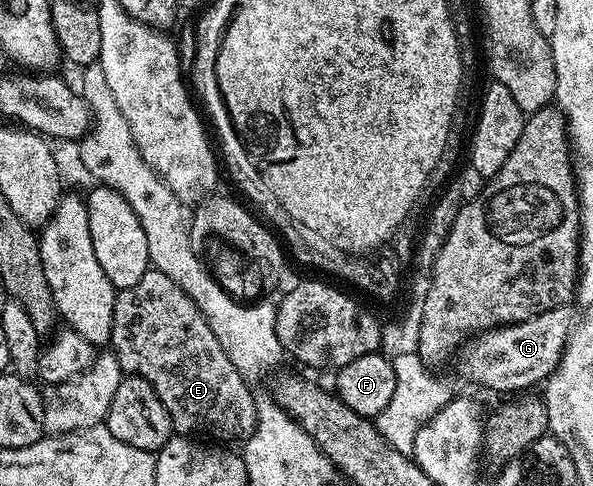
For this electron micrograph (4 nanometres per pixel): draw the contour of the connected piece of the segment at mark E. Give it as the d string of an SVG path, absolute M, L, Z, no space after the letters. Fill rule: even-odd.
M150 269L143 273L143 277L139 277L136 285L120 288L116 296L113 306L112 354L117 356L117 364L126 376L140 375L152 385L171 417L174 432L189 437L197 433L193 431L202 431L220 441L225 431L233 431L233 427L237 427L238 441L251 438L257 427L258 400L253 400L249 392L250 384L241 376L239 369L231 365L231 357L223 345L219 345L219 337L215 337L211 325L207 325L201 311L187 298L185 291L179 289L179 285L175 285L167 273Z

